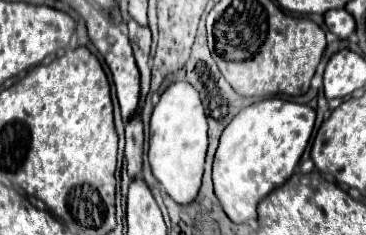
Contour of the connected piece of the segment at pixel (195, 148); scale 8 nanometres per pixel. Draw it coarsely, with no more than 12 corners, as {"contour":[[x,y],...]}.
{"contour":[[171,83],[153,107],[149,163],[177,203],[193,201],[207,153],[197,89]]}

